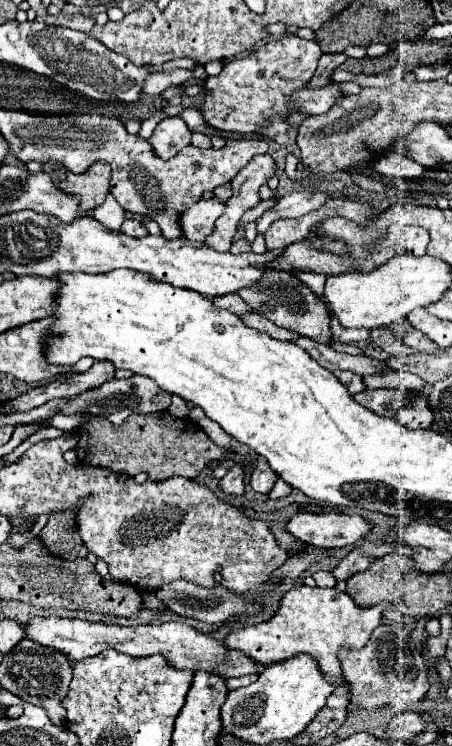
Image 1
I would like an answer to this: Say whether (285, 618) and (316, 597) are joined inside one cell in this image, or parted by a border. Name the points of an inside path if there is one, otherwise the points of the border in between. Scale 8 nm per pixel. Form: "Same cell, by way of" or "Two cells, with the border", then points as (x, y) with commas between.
Same cell, by way of (303, 618)

